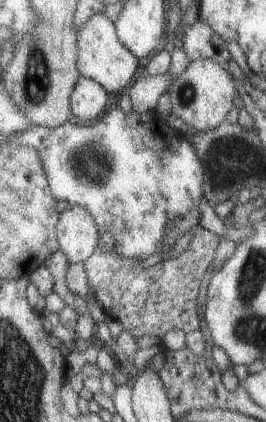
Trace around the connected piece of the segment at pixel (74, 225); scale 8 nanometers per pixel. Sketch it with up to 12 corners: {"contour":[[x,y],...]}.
{"contour":[[89,210],[60,214],[58,242],[70,263],[101,246],[101,227]]}

